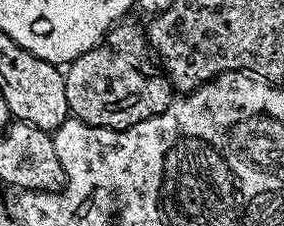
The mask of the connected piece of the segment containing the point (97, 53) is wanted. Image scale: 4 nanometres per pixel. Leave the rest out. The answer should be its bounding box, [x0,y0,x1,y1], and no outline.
[65,24,173,129]

